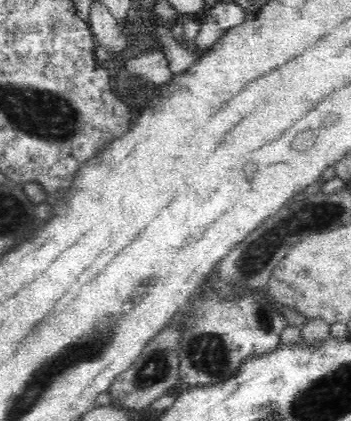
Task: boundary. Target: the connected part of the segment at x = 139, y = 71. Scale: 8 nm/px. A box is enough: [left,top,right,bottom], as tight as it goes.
[125,48,172,89]

